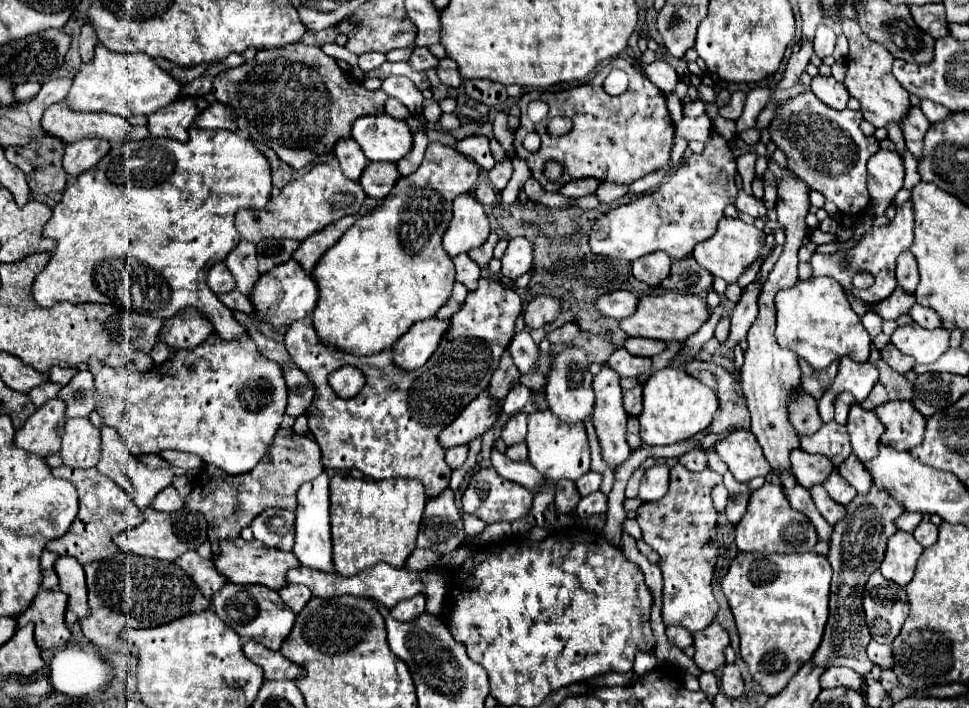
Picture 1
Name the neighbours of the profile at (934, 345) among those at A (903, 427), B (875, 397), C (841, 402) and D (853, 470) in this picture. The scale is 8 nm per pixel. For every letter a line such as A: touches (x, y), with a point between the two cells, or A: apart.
A: apart
B: apart
C: apart
D: apart

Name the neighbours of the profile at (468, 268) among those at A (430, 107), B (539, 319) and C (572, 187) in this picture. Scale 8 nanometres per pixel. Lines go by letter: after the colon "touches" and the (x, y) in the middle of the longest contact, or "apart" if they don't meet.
A: apart
B: apart
C: apart

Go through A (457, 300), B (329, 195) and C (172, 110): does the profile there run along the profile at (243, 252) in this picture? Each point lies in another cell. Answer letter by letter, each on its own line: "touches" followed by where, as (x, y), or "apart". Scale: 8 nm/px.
A: apart
B: touches (249, 240)
C: apart

